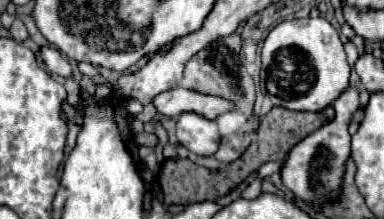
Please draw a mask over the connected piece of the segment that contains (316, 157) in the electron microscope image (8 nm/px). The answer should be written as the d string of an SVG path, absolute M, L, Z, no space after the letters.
M347 87L333 103L337 115L335 119L327 125L327 127L321 127L317 133L313 133L313 139L315 143L311 143L311 135L305 137L301 143L297 143L291 153L287 155L287 161L285 161L285 167L281 169L281 177L283 177L283 185L287 189L291 189L297 197L303 197L303 199L317 199L317 201L323 201L323 199L333 199L339 195L339 185L341 185L341 179L343 179L343 173L345 173L345 161L349 159L349 153L351 153L351 147L349 147L349 119L351 115L359 109L359 89L357 87Z

